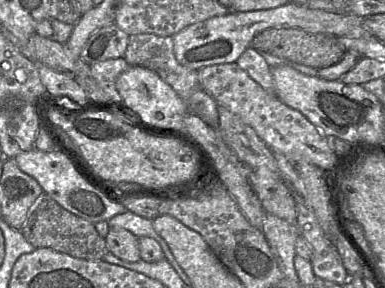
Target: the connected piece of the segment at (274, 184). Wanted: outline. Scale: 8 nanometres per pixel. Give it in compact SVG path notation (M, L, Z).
M266 167L255 168L250 174L250 184L267 213L296 222L296 202L280 173L273 173Z

